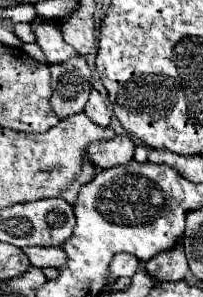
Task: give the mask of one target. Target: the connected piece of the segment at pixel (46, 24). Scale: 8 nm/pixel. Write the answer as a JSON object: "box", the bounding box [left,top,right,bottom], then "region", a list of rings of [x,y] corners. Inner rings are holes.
{"box":[31,17,75,63],"region":[[[37,17],[31,21],[31,27],[37,37],[37,45],[43,49],[49,63],[63,63],[71,55],[75,55],[73,47],[63,41],[61,25],[57,21]]]}

